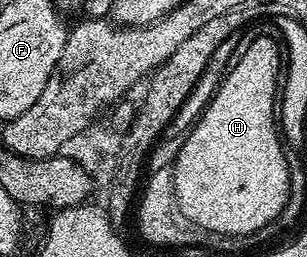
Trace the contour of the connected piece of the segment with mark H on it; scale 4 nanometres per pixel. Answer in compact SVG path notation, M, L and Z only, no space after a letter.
M264 32L263 35L258 37L258 41L251 45L251 50L247 52L245 60L238 68L233 68L224 74L223 81L218 85L215 95L212 96L207 107L203 110L203 115L197 119L189 132L189 136L185 140L185 148L181 148L181 152L177 156L173 167L175 196L179 210L193 224L197 224L211 236L215 236L215 234L228 234L231 238L239 238L242 234L258 235L261 228L269 226L271 222L278 219L290 196L290 174L286 164L286 149L281 141L280 127L277 125L277 91L281 86L281 46L278 41L275 43L270 36L270 33Z

